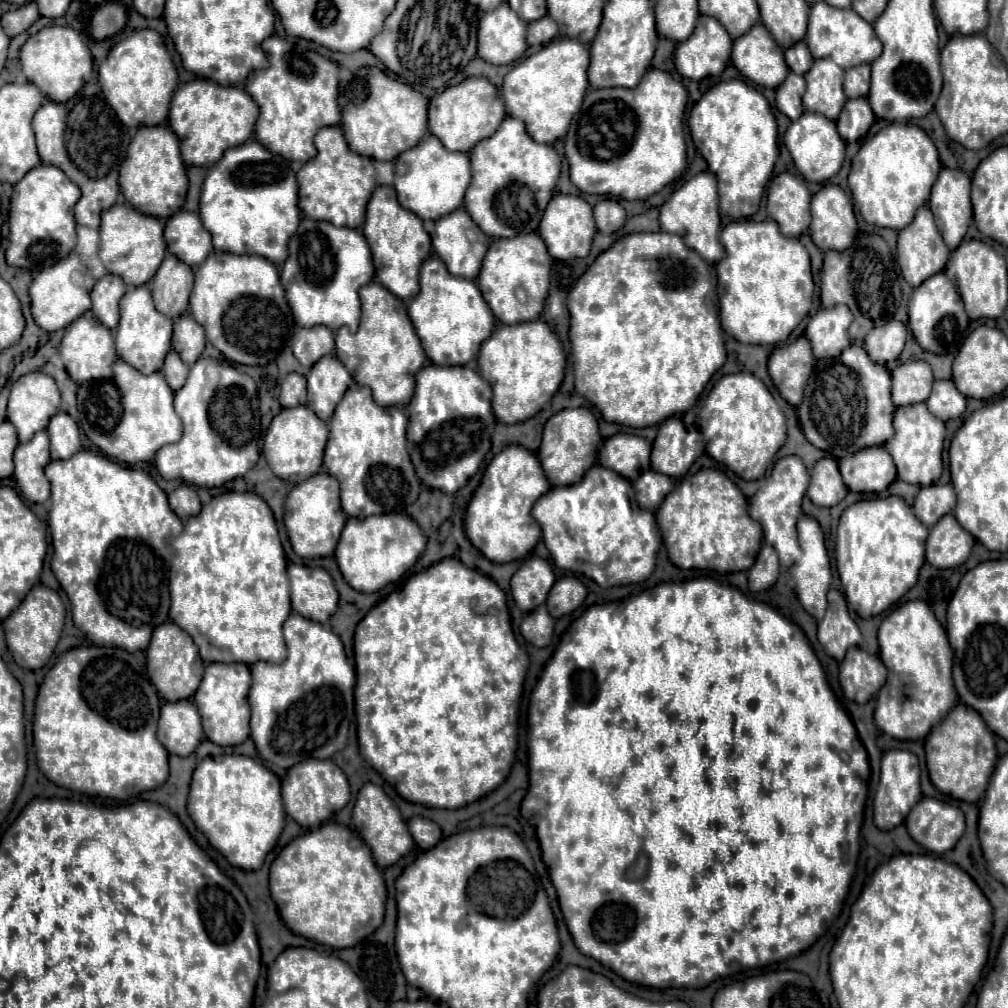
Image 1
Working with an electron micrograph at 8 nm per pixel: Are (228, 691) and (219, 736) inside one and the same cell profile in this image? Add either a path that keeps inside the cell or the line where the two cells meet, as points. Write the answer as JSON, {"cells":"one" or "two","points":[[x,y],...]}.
{"cells":"one","points":[[211,701],[217,732]]}

